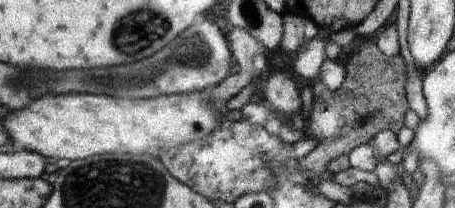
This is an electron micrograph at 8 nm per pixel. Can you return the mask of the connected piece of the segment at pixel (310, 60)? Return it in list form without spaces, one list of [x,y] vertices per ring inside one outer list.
[[[321,30],[313,40],[308,40],[297,51],[294,71],[310,84],[318,80],[319,69],[323,66],[323,61],[328,59],[324,54],[325,45],[329,41],[328,36],[329,33],[326,30]]]

